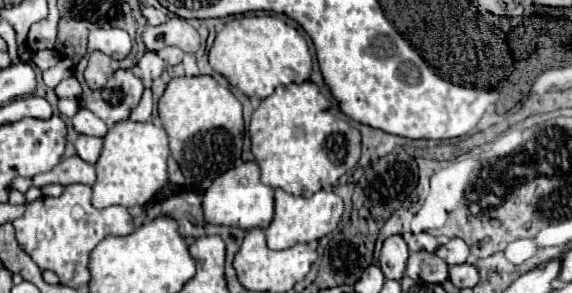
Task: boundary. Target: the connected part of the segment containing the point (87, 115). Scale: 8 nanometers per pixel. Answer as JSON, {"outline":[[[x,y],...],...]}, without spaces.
{"outline":[[[81,108],[75,116],[73,116],[73,126],[79,134],[87,134],[87,136],[99,136],[103,138],[107,134],[107,126],[103,124],[103,120],[99,120],[91,110]]]}

